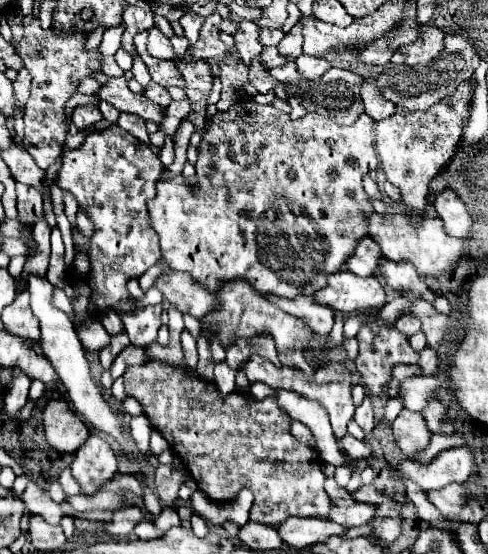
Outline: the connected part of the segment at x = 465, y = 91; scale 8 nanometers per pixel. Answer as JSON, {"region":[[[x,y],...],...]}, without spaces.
{"region":[[[465,81],[457,87],[457,91],[443,101],[439,101],[429,111],[407,111],[403,107],[397,107],[397,113],[385,121],[377,123],[377,151],[381,157],[383,171],[387,175],[387,181],[393,183],[401,193],[401,203],[409,209],[413,217],[425,217],[427,213],[427,195],[429,195],[429,183],[435,175],[441,173],[447,159],[453,157],[463,127],[469,117],[469,105],[471,105],[471,81]]]}

